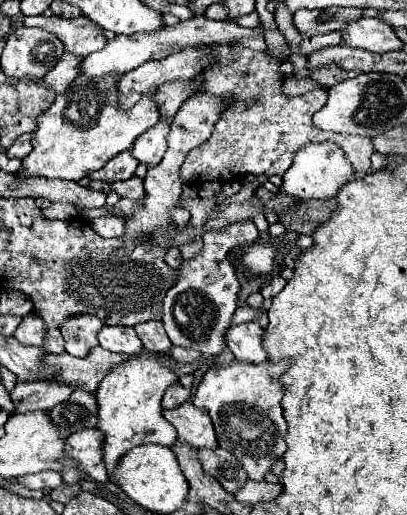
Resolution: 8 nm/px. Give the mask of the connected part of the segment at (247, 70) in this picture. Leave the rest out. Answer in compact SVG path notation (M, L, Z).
M212 45L212 49L216 59L198 75L196 81L200 81L200 85L196 91L230 99L230 103L220 113L212 137L202 147L190 151L182 163L180 175L186 185L198 181L228 183L250 173L266 177L284 175L298 149L306 143L322 141L336 143L360 175L370 169L370 155L374 153L370 137L326 133L312 125L312 115L326 105L326 89L314 89L298 97L288 97L282 93L280 63L270 59L270 55L252 49L234 49L230 45Z

